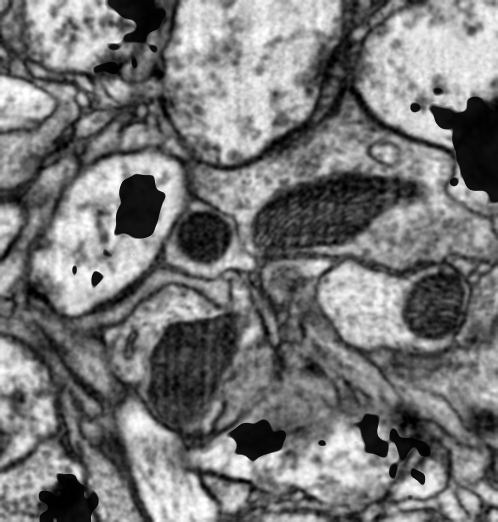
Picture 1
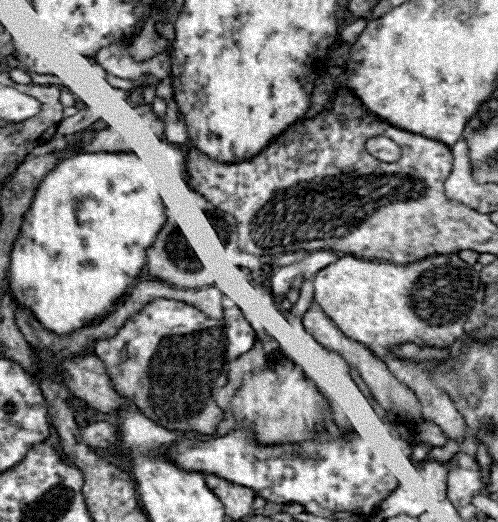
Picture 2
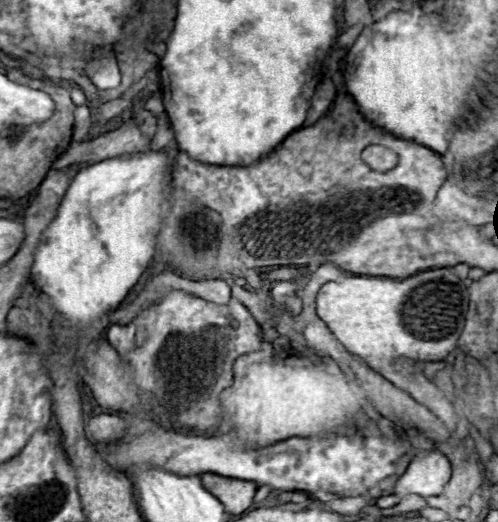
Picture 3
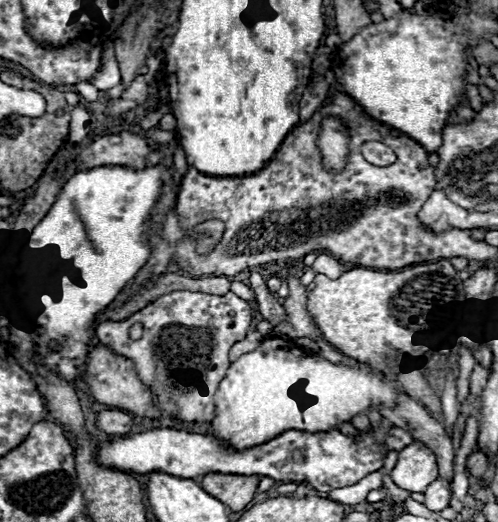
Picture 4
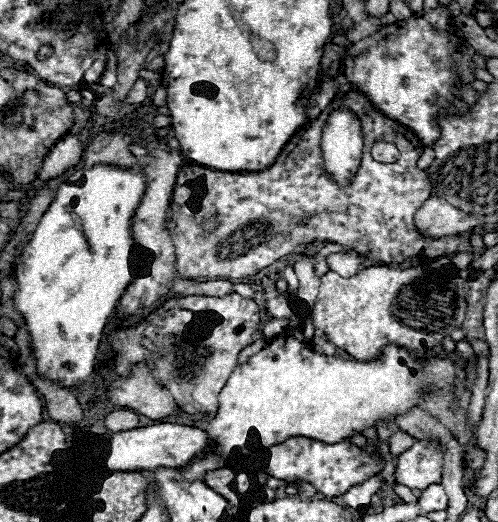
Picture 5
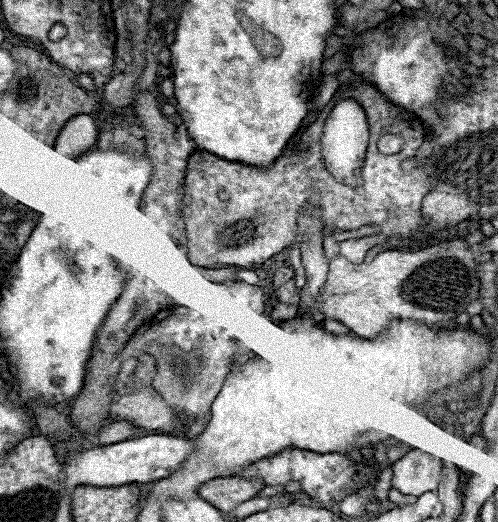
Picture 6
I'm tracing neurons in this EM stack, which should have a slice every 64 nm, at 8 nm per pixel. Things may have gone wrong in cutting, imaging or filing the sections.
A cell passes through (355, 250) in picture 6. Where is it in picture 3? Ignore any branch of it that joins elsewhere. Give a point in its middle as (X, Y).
(330, 272)

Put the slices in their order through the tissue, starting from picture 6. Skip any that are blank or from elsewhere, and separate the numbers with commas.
6, 5, 4, 3, 2, 1

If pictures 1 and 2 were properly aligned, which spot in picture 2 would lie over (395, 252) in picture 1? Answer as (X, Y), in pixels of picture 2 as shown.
(397, 245)

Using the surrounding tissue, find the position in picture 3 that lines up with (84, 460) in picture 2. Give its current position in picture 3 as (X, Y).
(81, 457)

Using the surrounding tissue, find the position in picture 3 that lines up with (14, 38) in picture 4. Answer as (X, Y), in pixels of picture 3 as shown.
(21, 36)

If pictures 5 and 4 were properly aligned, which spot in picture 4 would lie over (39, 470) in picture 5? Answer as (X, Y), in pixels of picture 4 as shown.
(40, 468)

